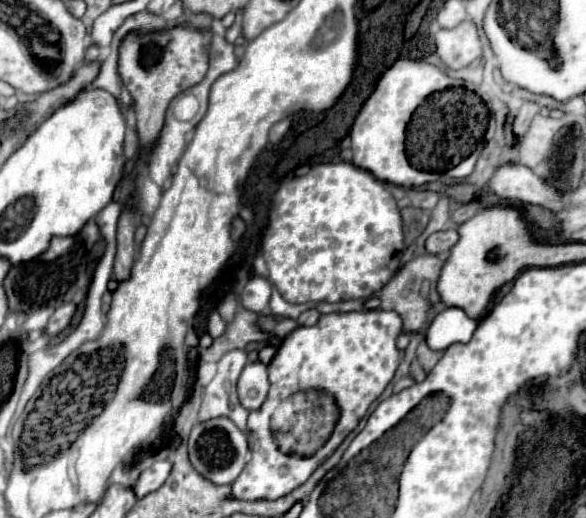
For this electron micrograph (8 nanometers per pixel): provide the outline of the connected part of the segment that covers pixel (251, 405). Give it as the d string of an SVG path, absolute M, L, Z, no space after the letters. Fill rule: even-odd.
M252 361L244 367L240 379L238 379L238 397L242 407L246 409L258 409L268 393L268 369L260 361Z

